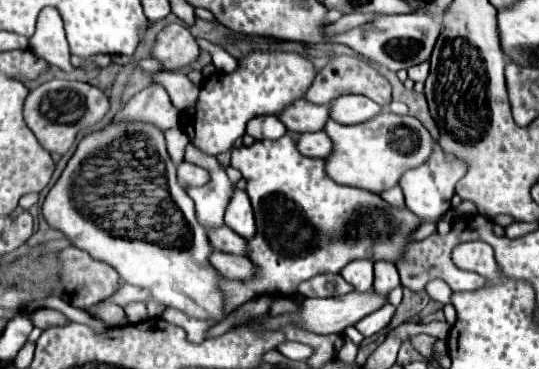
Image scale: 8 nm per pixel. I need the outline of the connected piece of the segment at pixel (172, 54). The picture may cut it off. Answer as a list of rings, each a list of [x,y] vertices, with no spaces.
[[[168,24],[156,36],[156,42],[150,46],[148,52],[162,64],[162,70],[176,70],[180,66],[188,66],[200,54],[194,36],[188,32],[186,26],[180,24]]]

